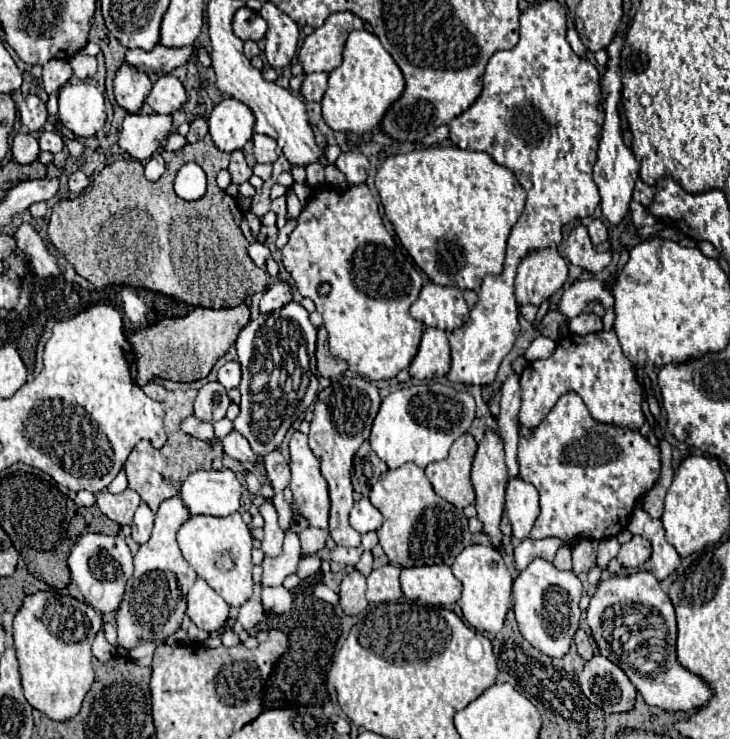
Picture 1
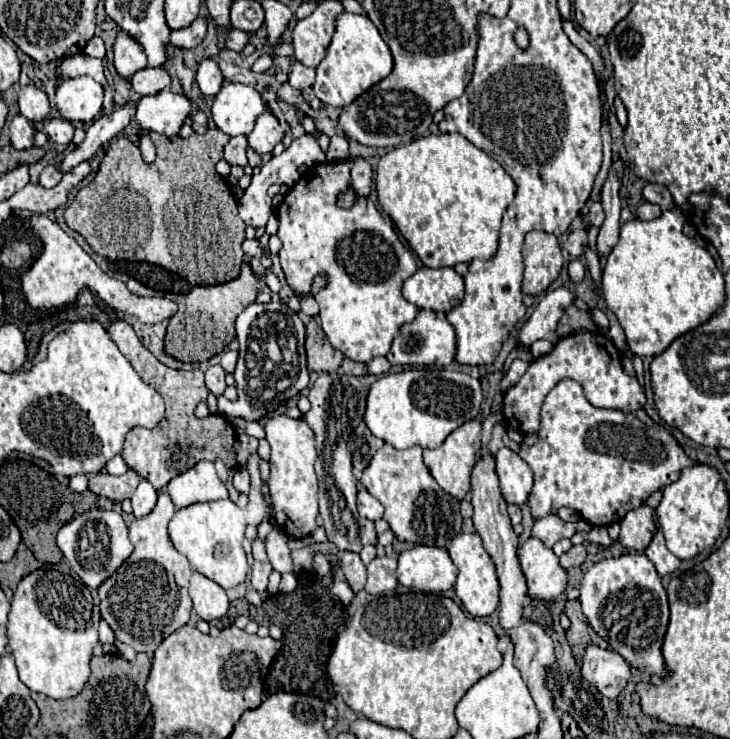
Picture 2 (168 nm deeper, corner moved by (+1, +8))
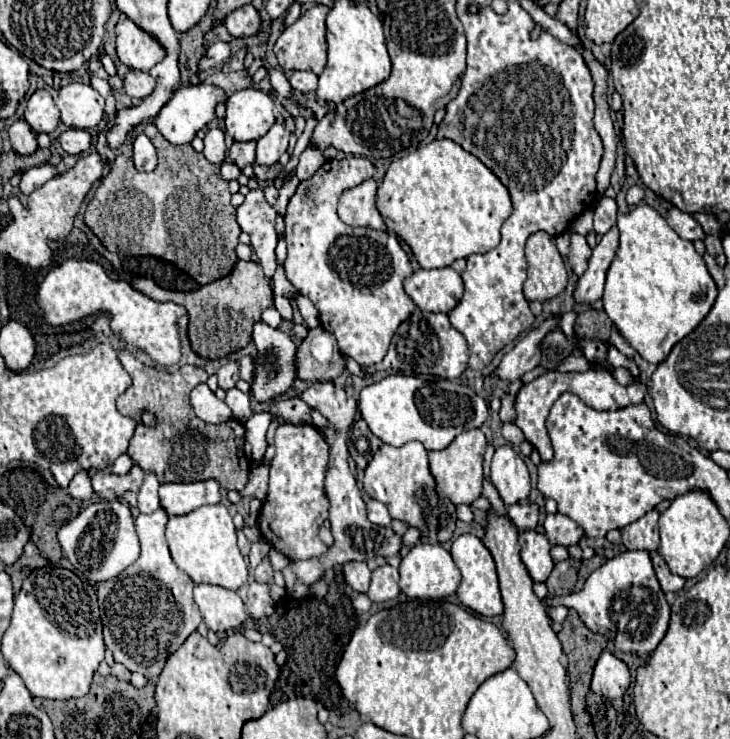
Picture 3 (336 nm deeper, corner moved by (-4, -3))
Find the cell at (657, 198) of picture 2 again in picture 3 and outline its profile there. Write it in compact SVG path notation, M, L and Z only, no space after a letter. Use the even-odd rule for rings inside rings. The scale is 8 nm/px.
M672 206L668 212L666 212L666 222L672 226L672 230L680 236L680 238L684 238L684 240L704 240L704 230L702 230L702 226L690 216L690 214L684 214L684 212L680 212L676 206Z

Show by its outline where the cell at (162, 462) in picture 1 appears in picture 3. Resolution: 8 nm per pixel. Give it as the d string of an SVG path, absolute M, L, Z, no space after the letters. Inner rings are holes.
M128 348L118 350L118 358L124 370L132 376L134 384L118 398L118 410L132 416L132 410L154 410L158 424L148 428L144 424L136 426L130 440L128 456L144 472L154 472L160 484L170 482L198 482L214 478L224 490L244 490L250 462L244 454L244 426L238 420L228 420L224 424L206 424L196 418L190 404L190 392L184 392L184 374L204 374L202 368L182 366L176 372L166 372L150 368L140 362Z

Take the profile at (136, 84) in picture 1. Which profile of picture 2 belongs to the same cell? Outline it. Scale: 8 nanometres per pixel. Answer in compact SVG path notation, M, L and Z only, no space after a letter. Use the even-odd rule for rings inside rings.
M125 31L117 35L113 51L115 51L115 67L123 77L131 77L137 69L147 67L147 57L143 47Z

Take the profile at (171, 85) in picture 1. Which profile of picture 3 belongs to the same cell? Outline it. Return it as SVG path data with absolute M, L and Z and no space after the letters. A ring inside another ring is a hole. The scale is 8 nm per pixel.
M130 70L124 78L126 94L132 98L138 98L138 100L150 96L150 92L154 90L154 84L156 84L156 80L150 74L138 72L138 70Z

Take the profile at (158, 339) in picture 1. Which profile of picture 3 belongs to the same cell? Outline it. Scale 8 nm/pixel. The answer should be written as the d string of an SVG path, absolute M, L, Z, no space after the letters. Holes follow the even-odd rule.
M242 262L234 266L234 270L216 282L210 282L194 292L172 292L156 286L148 278L138 278L132 282L134 290L146 294L152 300L158 302L174 302L182 304L188 310L188 338L192 344L192 350L200 358L208 360L220 360L230 356L232 352L248 346L252 336L252 326L260 320L260 314L264 308L274 304L272 288L262 272L262 268L256 262Z

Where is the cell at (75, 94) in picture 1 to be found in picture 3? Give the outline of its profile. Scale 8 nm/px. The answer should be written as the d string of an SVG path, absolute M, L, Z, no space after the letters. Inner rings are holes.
M72 82L58 92L56 106L60 110L60 118L70 128L94 130L104 118L104 100L90 86Z

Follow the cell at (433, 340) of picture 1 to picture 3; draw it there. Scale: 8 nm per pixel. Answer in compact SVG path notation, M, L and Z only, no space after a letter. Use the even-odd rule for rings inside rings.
M416 312L396 330L390 350L384 360L378 364L380 370L392 370L412 376L440 376L446 380L456 380L468 364L468 346L466 338L452 328L446 314Z

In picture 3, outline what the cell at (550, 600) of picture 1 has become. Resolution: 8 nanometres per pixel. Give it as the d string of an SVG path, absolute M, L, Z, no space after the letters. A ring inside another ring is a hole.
M520 532L520 546L522 546L522 562L526 570L530 572L534 582L546 582L552 568L554 560L550 556L550 544L544 534L538 532Z

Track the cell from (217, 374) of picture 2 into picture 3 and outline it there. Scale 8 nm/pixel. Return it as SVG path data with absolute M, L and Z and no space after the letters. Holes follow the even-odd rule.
M226 362L220 370L218 370L218 386L222 390L230 390L236 386L236 382L240 380L238 376L238 362Z

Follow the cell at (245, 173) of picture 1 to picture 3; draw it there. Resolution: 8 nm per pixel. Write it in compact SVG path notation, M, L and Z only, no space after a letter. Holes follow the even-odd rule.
M234 142L228 150L228 156L242 170L244 166L254 164L254 150L256 150L256 142Z

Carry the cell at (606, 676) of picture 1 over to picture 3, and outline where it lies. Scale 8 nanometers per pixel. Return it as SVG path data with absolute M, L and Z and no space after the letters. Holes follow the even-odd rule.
M602 652L592 674L592 692L604 698L622 698L630 686L630 670L610 652Z

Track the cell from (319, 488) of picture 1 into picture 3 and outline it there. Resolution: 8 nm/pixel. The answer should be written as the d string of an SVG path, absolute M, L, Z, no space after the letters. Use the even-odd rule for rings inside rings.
M284 424L276 428L276 456L270 468L270 488L260 512L262 536L290 560L322 556L328 548L318 538L322 522L328 518L328 500L324 494L324 474L328 462L328 444L322 432L308 424Z

